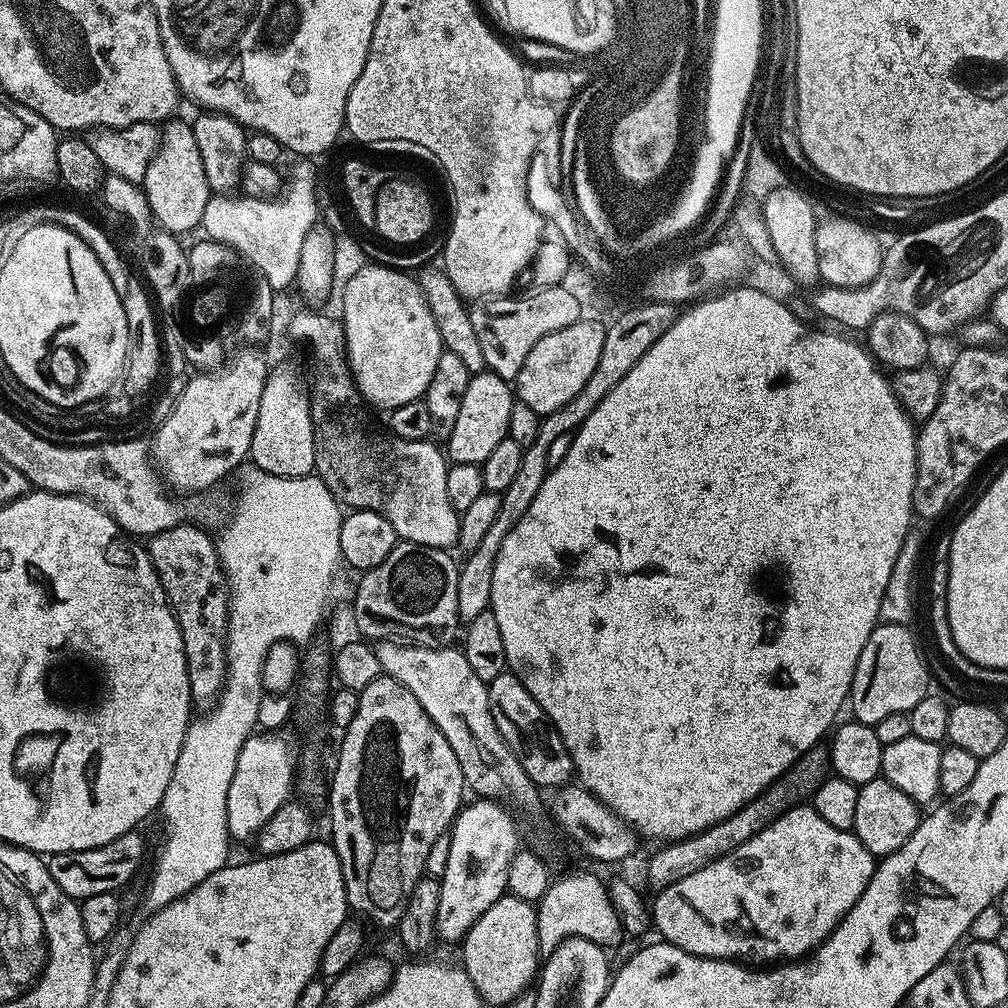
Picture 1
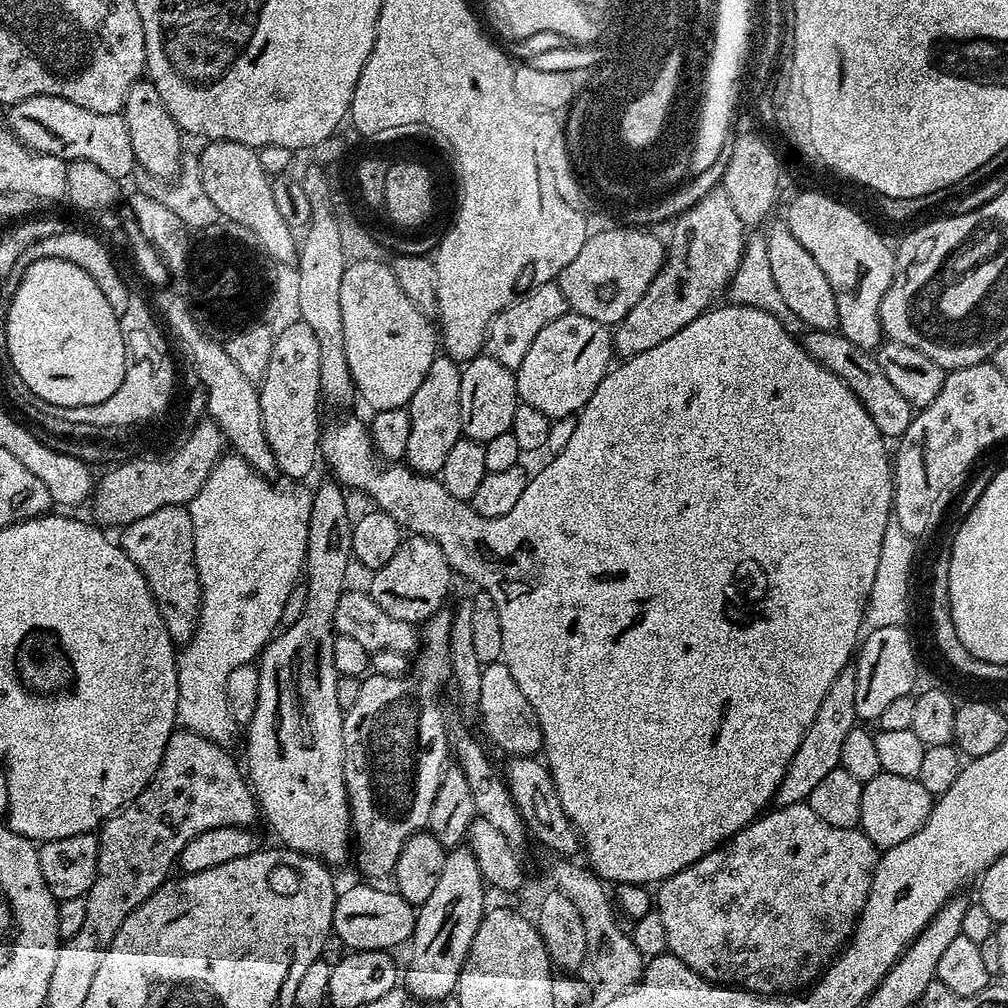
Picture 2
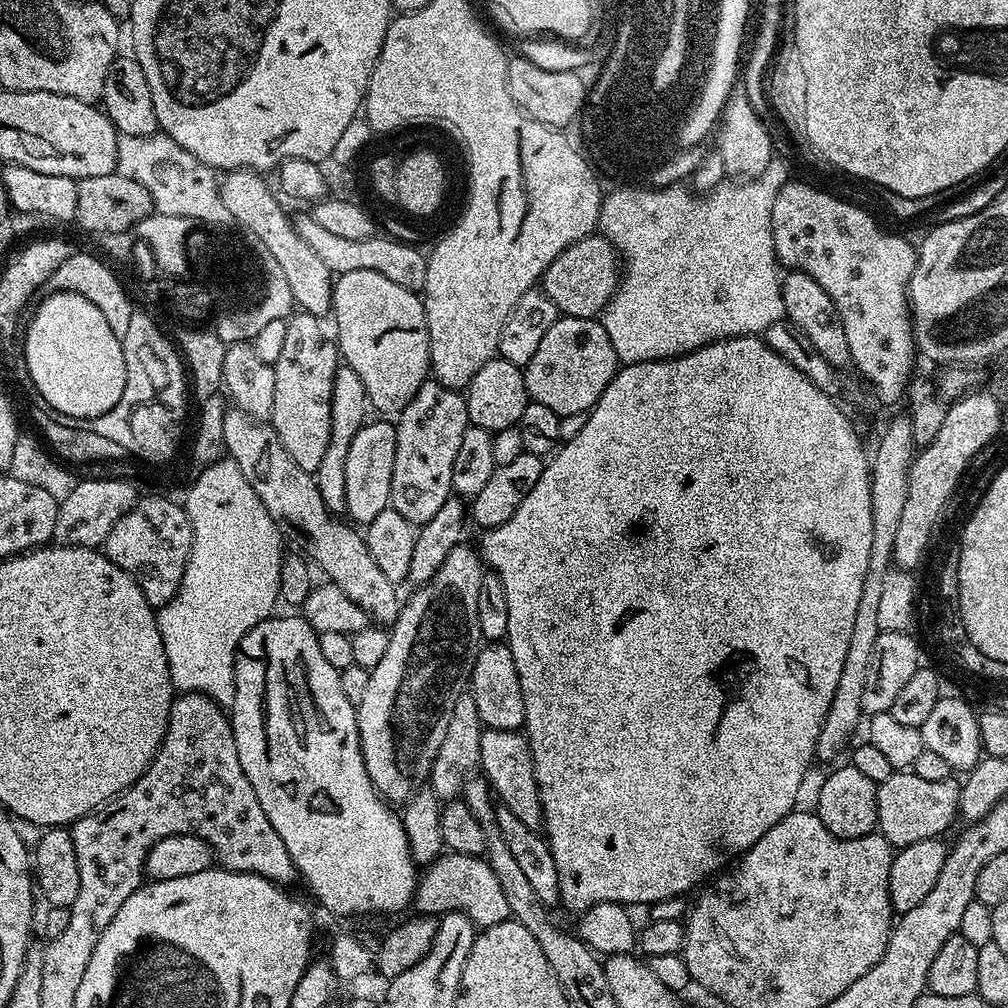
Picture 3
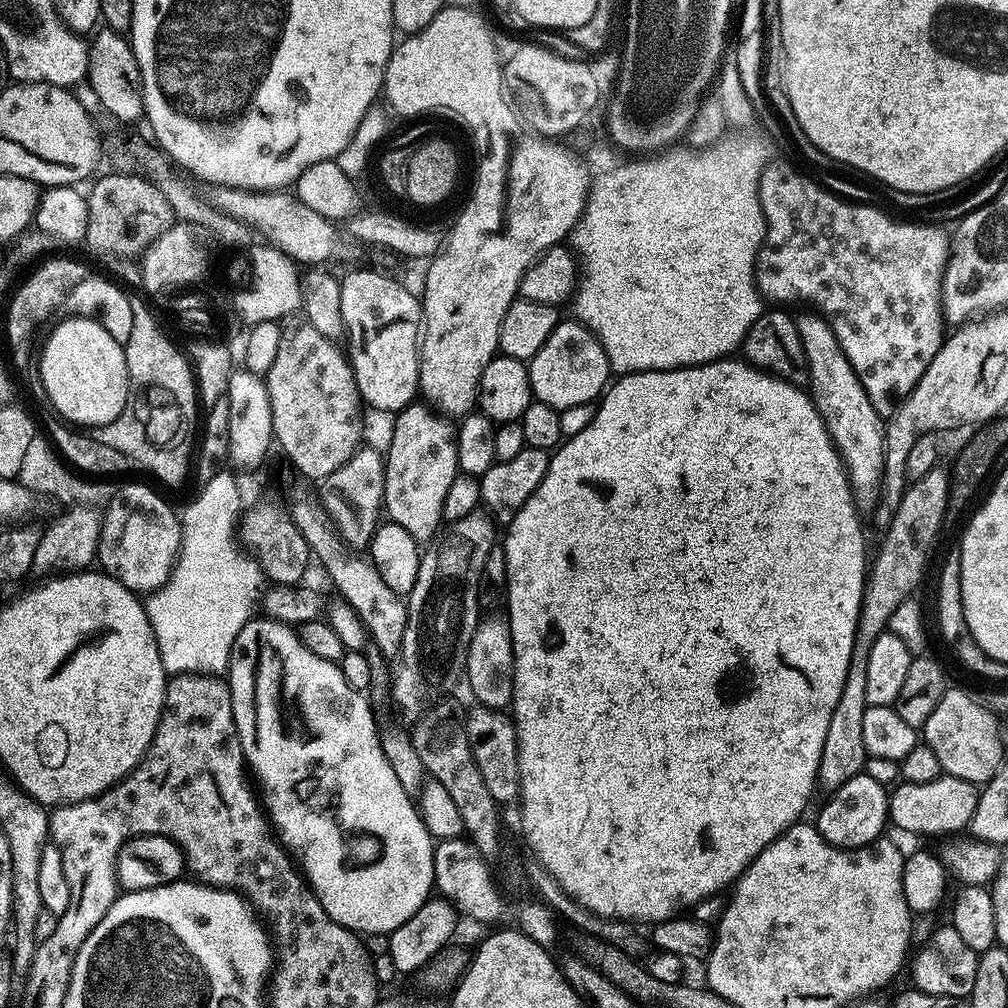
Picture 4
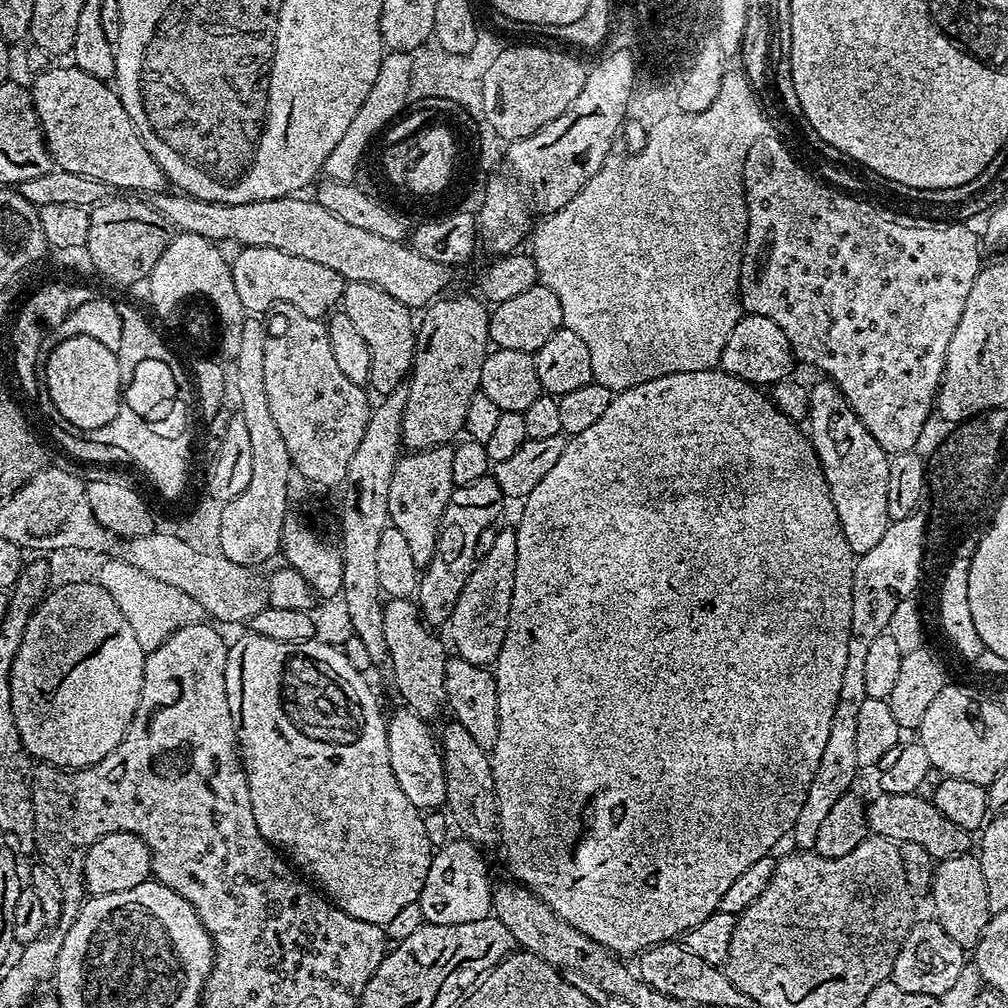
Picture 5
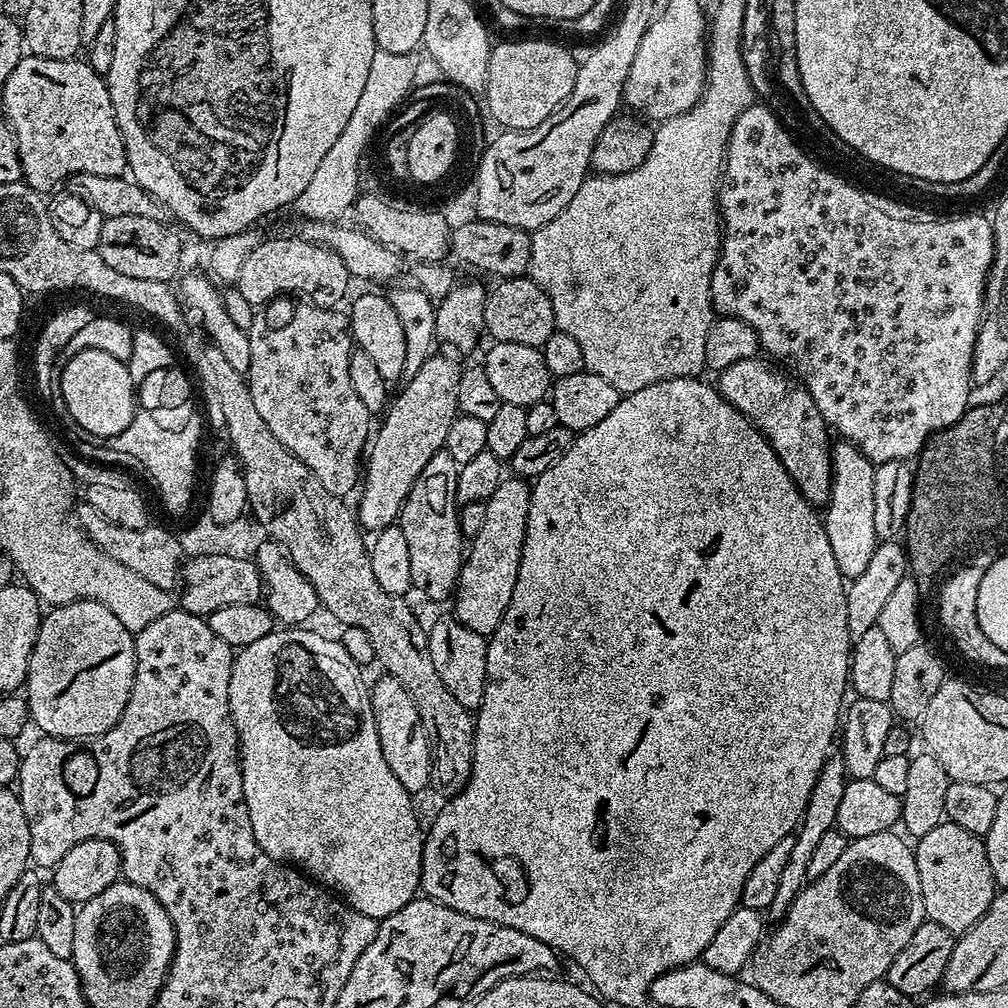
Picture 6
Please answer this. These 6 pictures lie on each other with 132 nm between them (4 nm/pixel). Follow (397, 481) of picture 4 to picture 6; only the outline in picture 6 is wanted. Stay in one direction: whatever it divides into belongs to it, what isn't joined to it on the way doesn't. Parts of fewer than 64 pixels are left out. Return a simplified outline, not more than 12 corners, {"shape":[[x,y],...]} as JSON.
{"shape":[[426,462],[400,511],[412,587],[455,593],[466,559],[456,513],[460,469]]}

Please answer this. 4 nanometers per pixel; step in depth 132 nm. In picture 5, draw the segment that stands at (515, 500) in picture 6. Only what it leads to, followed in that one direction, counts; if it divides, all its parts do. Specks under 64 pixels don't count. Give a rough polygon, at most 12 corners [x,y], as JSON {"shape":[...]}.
{"shape":[[515,527],[475,561],[452,611],[455,655],[495,665],[510,622]]}

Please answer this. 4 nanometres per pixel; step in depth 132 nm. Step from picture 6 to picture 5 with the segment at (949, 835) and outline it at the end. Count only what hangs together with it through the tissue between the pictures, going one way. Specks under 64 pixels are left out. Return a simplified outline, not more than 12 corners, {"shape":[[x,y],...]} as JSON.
{"shape":[[975,855],[936,864],[934,919],[972,946],[988,924],[988,894]]}

